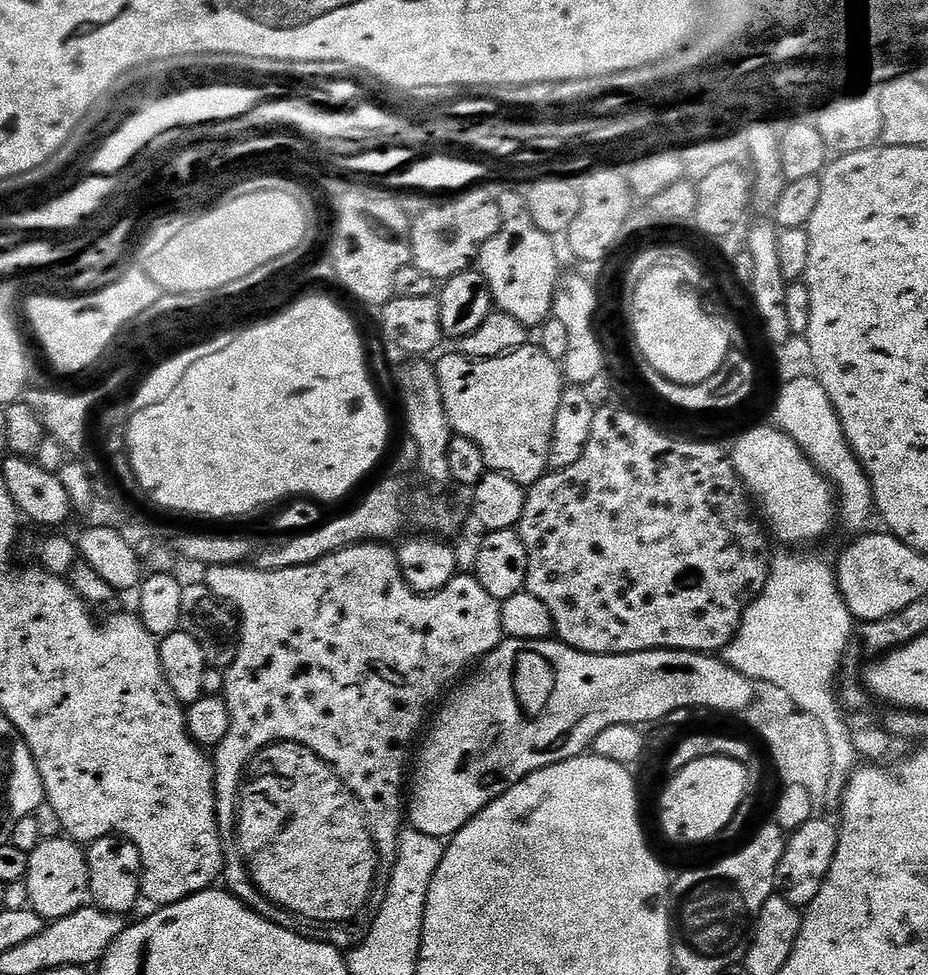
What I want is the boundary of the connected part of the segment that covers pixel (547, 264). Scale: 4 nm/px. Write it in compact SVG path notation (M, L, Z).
M519 207L517 208L512 208L509 212L507 209L506 215L500 221L499 230L481 246L478 271L488 288L488 293L492 295L493 305L499 311L525 326L539 326L549 319L552 310L552 296L556 292L558 283L556 248L552 245L553 237L549 233L538 230L538 226L533 224Z

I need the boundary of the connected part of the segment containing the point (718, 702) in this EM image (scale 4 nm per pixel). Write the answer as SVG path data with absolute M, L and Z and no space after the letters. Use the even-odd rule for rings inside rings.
M555 638L501 639L498 647L475 665L471 675L459 686L453 687L447 699L439 705L440 713L432 729L431 724L427 729L428 737L419 741L420 753L414 756L416 769L410 772L406 820L410 827L427 836L455 836L462 826L466 826L466 822L473 820L491 800L498 799L512 784L546 766L585 755L598 733L610 726L640 726L636 724L652 724L655 720L663 722L668 714L679 708L744 712L752 700L754 689L753 681L703 652L655 648L649 652L599 656L574 650Z

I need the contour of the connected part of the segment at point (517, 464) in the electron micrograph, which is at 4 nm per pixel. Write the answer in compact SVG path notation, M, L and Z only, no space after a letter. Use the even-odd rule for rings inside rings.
M525 346L489 360L470 360L459 354L444 356L435 361L434 373L449 428L478 448L488 472L502 474L521 486L530 486L545 476L548 439L562 391L562 372L557 361L546 358L539 346Z

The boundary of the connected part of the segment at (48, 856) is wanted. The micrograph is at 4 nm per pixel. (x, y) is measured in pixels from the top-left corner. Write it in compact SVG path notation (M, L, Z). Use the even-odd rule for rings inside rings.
M44 838L36 845L36 849L28 853L28 869L23 878L28 891L27 907L36 912L46 922L61 920L76 912L82 906L80 892L85 891L87 869L86 856L80 852L71 839Z

